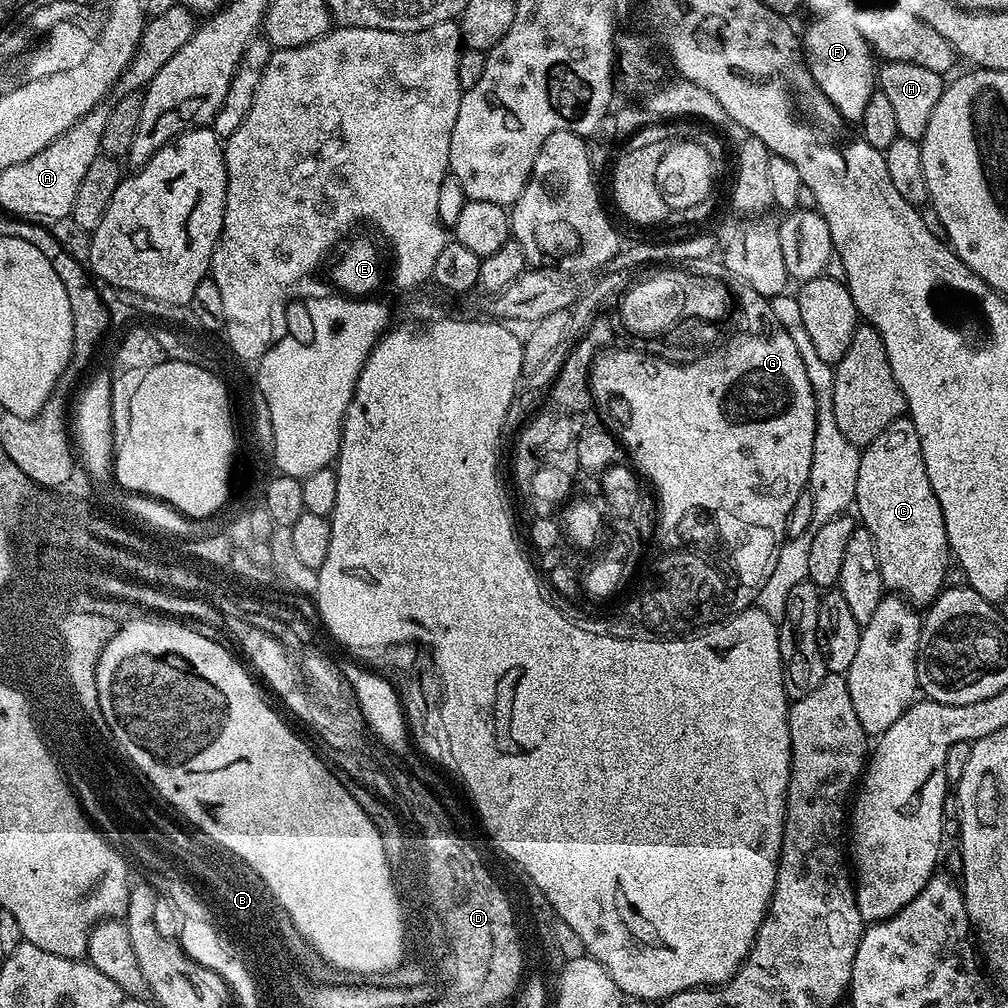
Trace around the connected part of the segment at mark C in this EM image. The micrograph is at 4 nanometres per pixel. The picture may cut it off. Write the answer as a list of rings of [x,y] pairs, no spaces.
[[[901,418],[890,422],[890,426],[886,426],[886,430],[882,430],[882,434],[878,434],[878,438],[874,438],[874,442],[861,451],[854,508],[860,511],[859,523],[874,538],[878,570],[882,574],[885,589],[903,596],[913,606],[931,604],[946,587],[944,579],[948,576],[950,549],[942,506],[934,494],[934,486],[930,486],[922,458],[922,446],[911,419]]]

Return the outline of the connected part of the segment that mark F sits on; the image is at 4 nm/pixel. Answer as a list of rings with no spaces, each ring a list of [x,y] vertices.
[[[841,6],[812,18],[808,29],[802,32],[802,47],[804,61],[814,82],[818,82],[818,90],[834,102],[844,120],[858,122],[870,102],[870,94],[878,88],[878,60],[862,34],[858,34],[852,12],[846,8]]]

